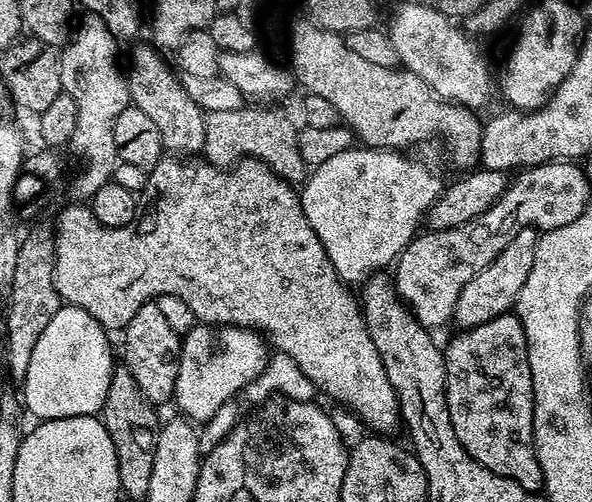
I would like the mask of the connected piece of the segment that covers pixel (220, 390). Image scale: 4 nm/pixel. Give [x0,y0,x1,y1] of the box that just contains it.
[173,324,268,424]

